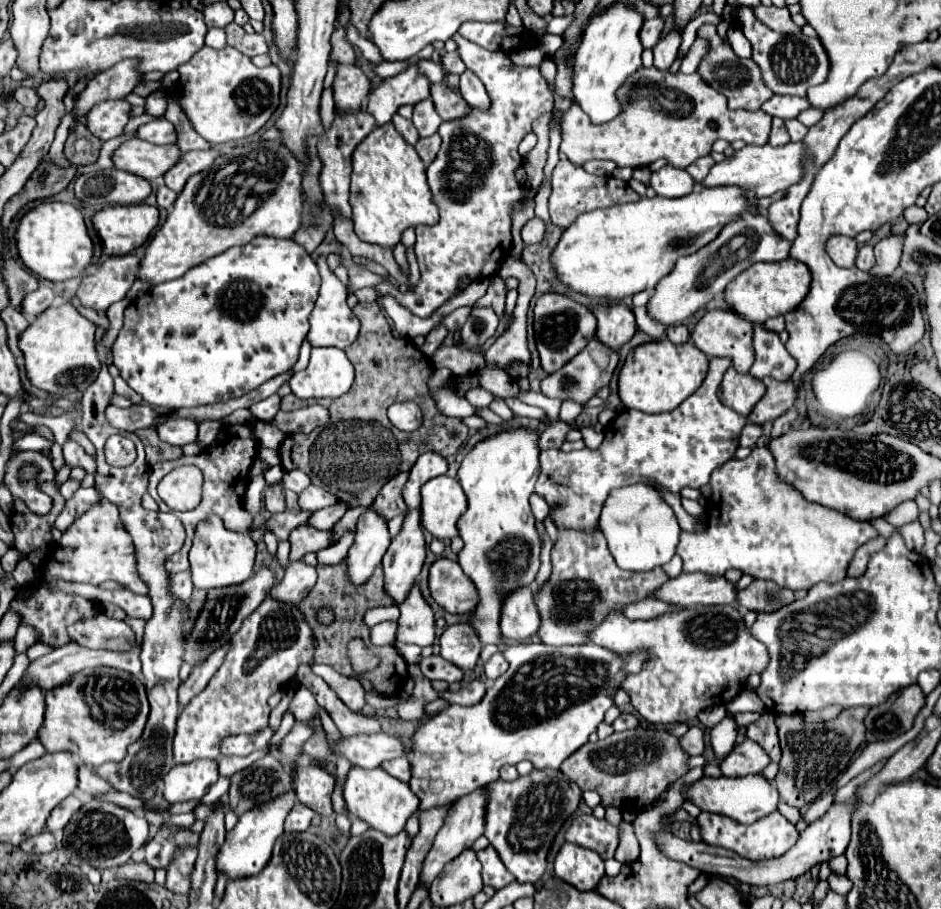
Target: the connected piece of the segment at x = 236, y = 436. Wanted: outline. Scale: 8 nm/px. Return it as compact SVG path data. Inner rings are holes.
M225 424L219 432L219 436L213 440L213 444L203 450L201 454L197 456L181 456L177 460L165 460L165 462L157 462L155 466L151 467L151 476L149 477L148 493L155 499L155 502L159 504L159 510L163 512L171 512L167 508L167 504L157 496L157 484L159 480L171 472L173 468L177 466L183 466L183 464L195 464L201 468L203 472L203 500L199 502L199 506L191 512L177 512L179 514L179 520L183 522L185 526L185 532L187 532L187 540L185 540L185 546L175 552L173 556L169 556L165 560L165 570L167 574L177 574L177 572L183 572L189 568L189 560L187 560L187 552L189 552L189 544L191 544L191 538L193 538L193 532L195 532L195 526L205 520L207 516L211 514L217 514L223 518L225 526L227 528L233 528L233 530L251 530L251 514L247 510L243 510L243 496L245 496L245 488L247 488L247 482L249 482L249 468L251 464L255 462L257 458L257 440L255 440L255 434L253 434L253 428L251 424Z

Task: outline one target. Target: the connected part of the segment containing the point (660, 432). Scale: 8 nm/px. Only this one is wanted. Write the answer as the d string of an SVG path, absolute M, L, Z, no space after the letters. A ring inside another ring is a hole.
M711 358L701 388L697 388L697 392L693 392L677 412L649 416L637 410L623 410L607 424L605 440L597 452L589 448L569 454L561 450L543 450L539 456L541 472L535 492L555 508L553 518L557 528L595 528L605 498L619 486L635 482L649 484L655 480L663 488L679 492L683 486L701 488L708 484L713 470L733 458L737 436L747 424L745 416L723 406L717 398L717 388L729 366L729 360L725 358Z

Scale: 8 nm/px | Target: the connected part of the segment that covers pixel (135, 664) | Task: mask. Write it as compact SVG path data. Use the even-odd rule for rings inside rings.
M125 618L125 622L133 628L133 634L135 634L135 640L137 640L137 648L129 650L129 652L111 652L111 650L89 650L89 648L83 648L75 642L69 642L57 650L53 650L51 654L45 654L37 660L33 660L29 664L29 670L25 672L23 680L25 682L35 682L37 686L41 686L43 690L49 690L49 688L55 688L57 684L65 682L69 676L73 676L73 672L81 672L83 668L97 668L97 666L111 666L111 668L121 668L133 676L139 676L141 674L141 662L139 662L139 650L141 650L141 638L143 638L143 620L139 618Z

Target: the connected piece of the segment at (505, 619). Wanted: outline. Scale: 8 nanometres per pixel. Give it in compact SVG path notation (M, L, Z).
M523 588L521 592L513 592L509 596L509 604L505 604L505 616L501 616L501 632L505 638L525 642L539 628L537 606L533 604L531 588Z

